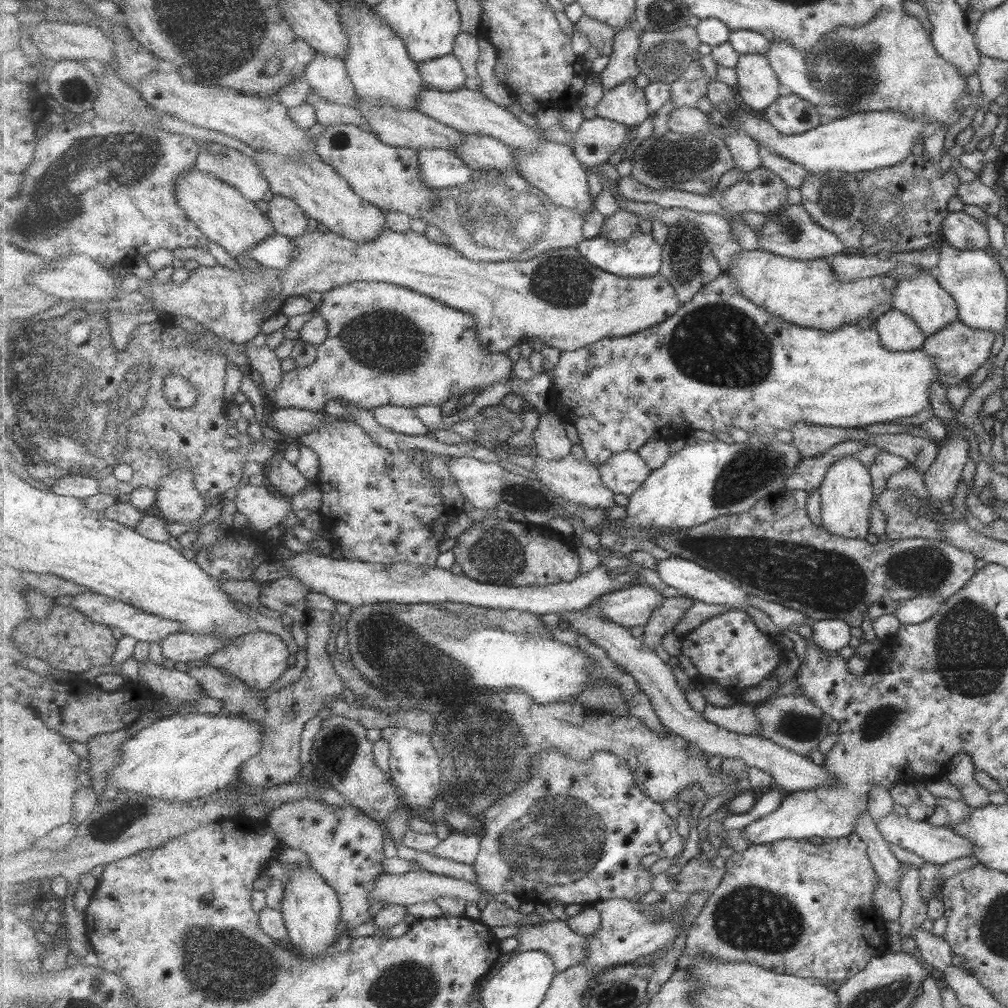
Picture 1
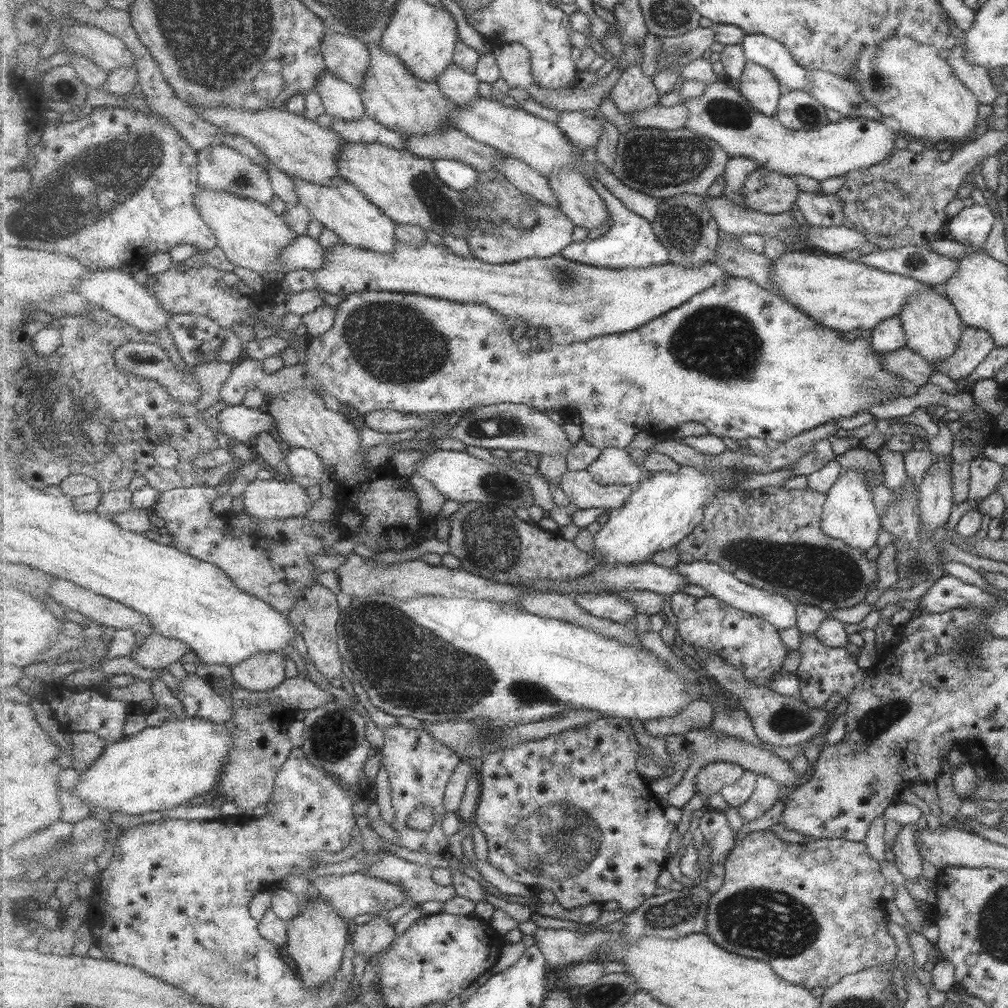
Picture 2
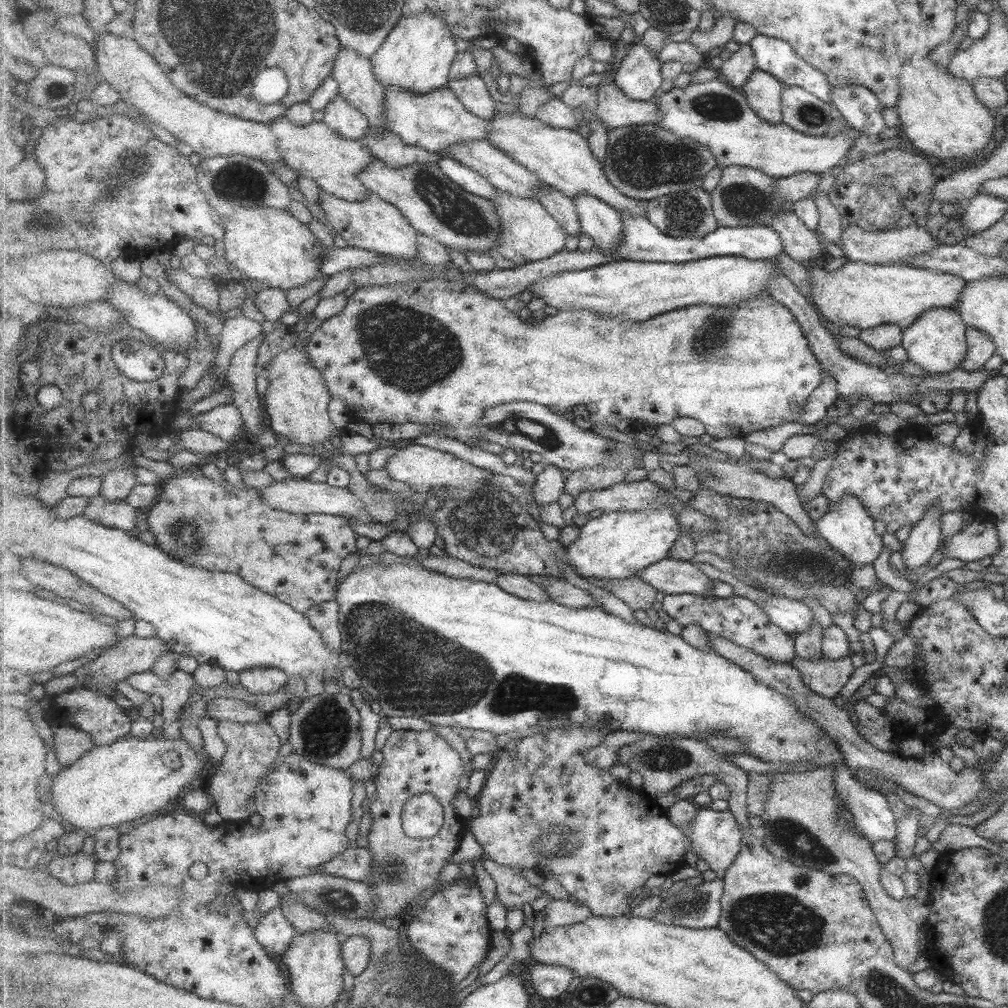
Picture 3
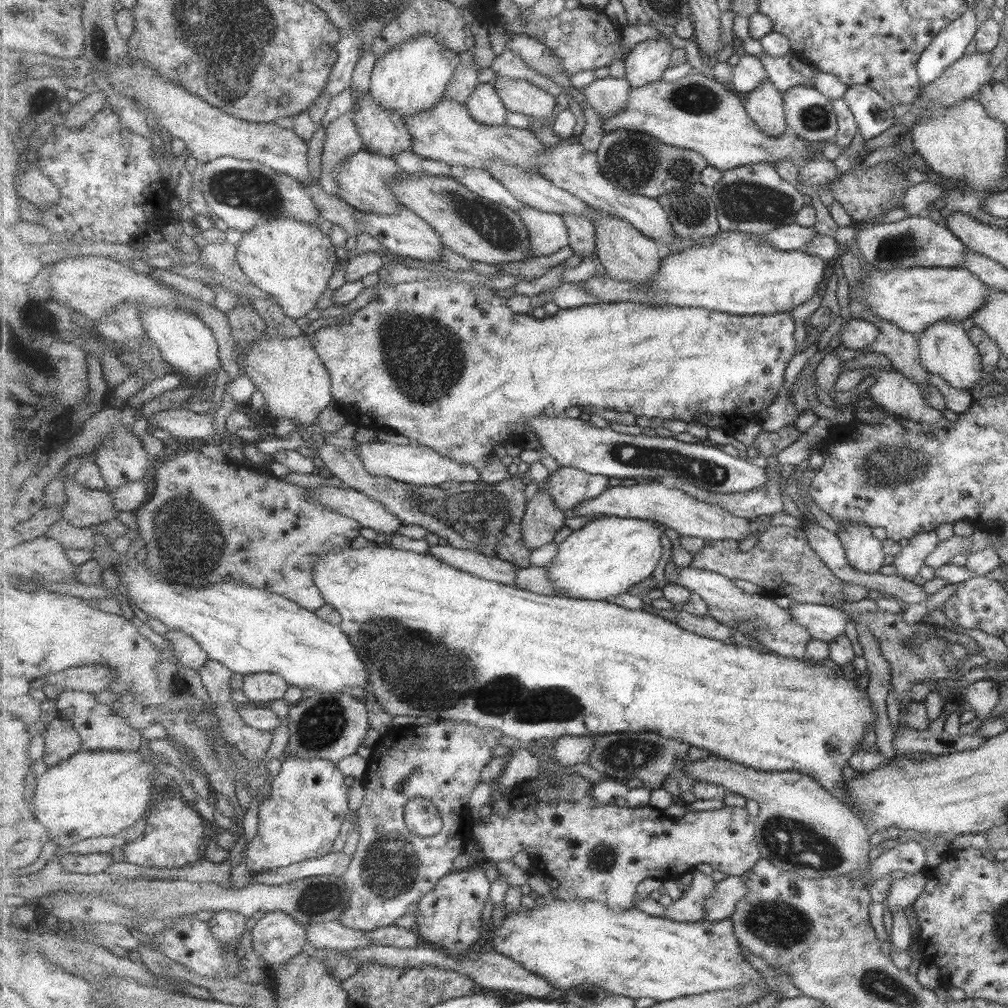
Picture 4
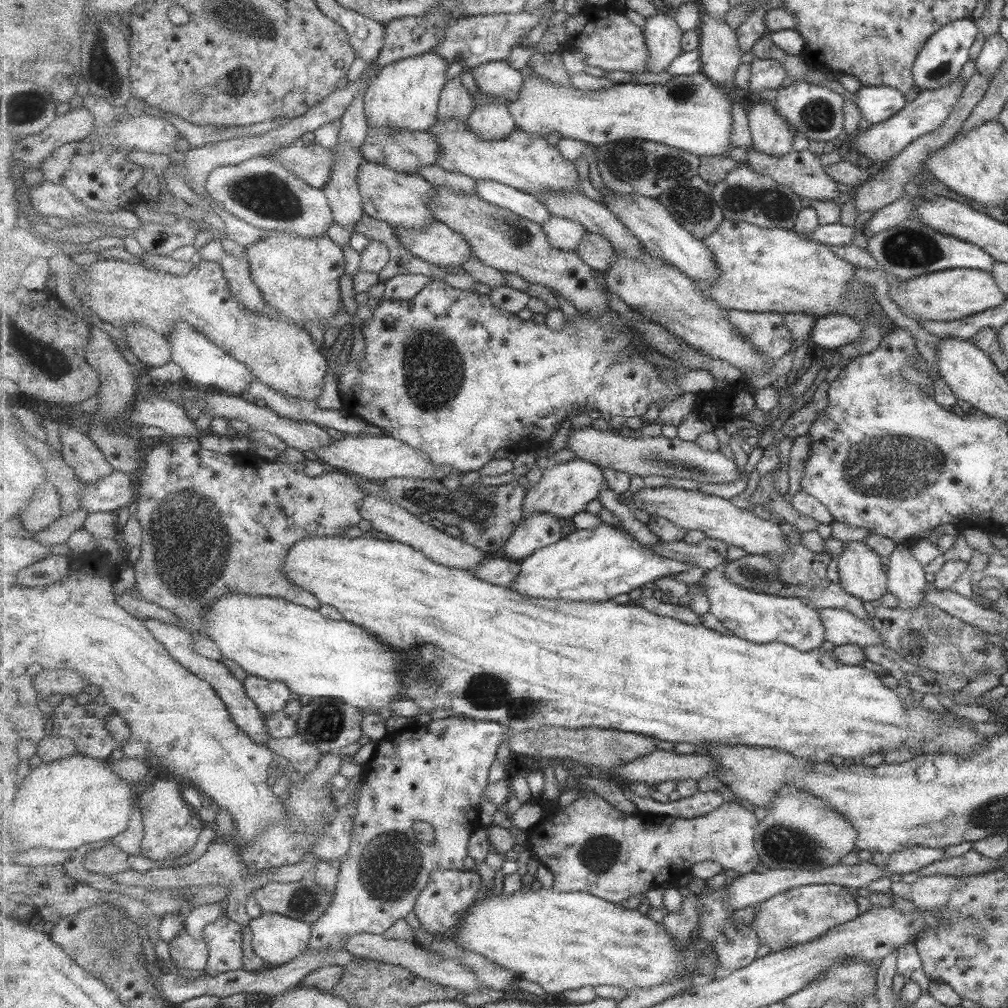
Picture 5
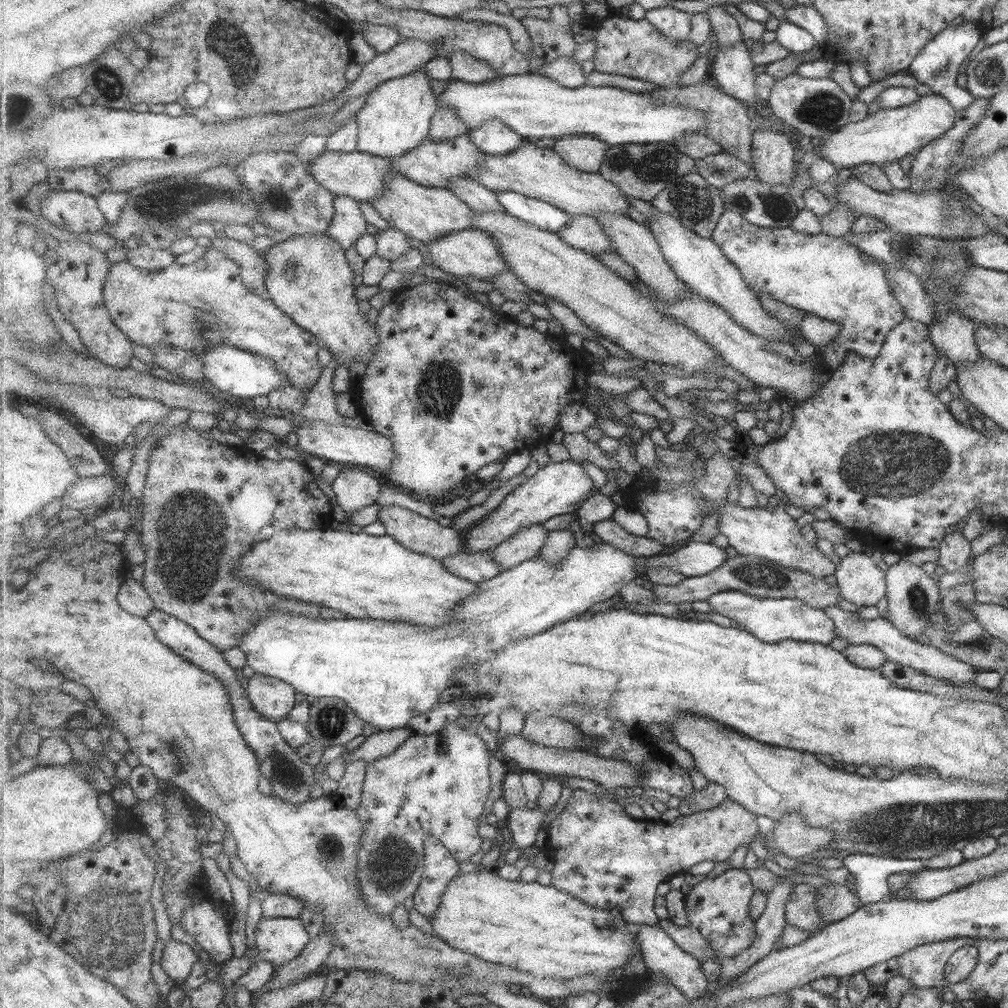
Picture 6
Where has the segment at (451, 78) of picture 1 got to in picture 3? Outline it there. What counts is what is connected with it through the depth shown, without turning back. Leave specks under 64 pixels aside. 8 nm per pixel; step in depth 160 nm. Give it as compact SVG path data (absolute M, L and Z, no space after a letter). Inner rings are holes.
M473 75L464 79L453 79L448 82L448 87L459 97L459 100L473 114L479 118L492 120L497 114L495 103L487 90L487 84L480 75Z

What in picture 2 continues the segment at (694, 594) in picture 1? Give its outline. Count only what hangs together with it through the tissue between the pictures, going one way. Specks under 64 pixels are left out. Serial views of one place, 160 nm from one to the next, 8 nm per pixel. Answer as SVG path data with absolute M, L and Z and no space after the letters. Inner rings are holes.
M693 560L690 563L679 563L676 566L676 569L679 574L686 576L689 585L698 584L699 586L704 586L705 590L708 590L709 596L714 596L737 610L744 610L751 614L758 615L759 617L764 618L764 620L767 620L770 624L778 627L780 630L793 628L797 624L796 605L791 603L786 596L755 588L755 586L743 582L734 574L723 570L718 564L705 562L703 560Z

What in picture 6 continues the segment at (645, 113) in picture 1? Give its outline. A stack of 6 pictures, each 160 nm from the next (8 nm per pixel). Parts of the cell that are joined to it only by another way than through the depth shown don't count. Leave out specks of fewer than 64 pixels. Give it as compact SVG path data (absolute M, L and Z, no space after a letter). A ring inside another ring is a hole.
M671 7L653 9L648 12L646 19L657 30L666 34L669 38L684 42L691 32L691 17L681 10L675 10Z

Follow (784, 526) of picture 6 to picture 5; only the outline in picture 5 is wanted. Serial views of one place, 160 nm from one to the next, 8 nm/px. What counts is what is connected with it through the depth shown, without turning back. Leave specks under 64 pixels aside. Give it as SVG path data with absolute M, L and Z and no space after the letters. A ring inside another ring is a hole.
M645 488L641 489L631 496L625 498L625 502L630 507L635 506L646 511L652 516L660 516L674 522L681 528L686 528L689 532L700 530L707 537L715 540L722 540L728 545L741 547L748 554L763 555L765 553L786 553L788 540L784 536L784 530L781 530L779 523L773 520L767 521L756 516L752 511L738 508L731 504L729 499L717 496L709 496L705 492L683 490L683 488Z

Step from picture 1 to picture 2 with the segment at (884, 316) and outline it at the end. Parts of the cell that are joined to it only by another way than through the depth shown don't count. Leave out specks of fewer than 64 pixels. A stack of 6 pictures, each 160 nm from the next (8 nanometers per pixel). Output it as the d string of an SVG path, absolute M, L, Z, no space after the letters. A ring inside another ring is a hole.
M898 316L886 318L871 329L868 338L871 348L879 354L893 352L906 346L906 335Z

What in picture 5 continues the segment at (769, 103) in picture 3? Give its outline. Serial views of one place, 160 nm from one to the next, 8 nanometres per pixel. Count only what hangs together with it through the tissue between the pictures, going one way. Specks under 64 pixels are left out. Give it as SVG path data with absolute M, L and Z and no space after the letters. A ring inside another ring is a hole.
M757 103L747 116L752 143L757 151L776 157L793 152L794 129L775 103Z

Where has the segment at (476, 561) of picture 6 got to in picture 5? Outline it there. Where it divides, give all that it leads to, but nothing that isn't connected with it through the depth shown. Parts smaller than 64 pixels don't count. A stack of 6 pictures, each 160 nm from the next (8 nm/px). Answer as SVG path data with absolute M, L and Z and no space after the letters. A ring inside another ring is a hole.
M489 556L488 559L474 568L473 572L487 582L497 586L509 587L514 584L522 572L521 562L500 556Z

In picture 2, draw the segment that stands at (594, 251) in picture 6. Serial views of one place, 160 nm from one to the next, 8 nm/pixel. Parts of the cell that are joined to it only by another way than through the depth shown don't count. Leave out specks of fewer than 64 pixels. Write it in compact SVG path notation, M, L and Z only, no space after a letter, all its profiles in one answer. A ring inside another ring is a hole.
M499 170L480 173L476 185L461 193L466 202L467 213L473 220L470 222L470 231L466 234L466 239L474 256L479 260L502 265L519 262L526 258L549 258L561 254L562 250L573 242L576 224L566 216L560 207L549 206L547 203L542 203L527 193L521 192Z

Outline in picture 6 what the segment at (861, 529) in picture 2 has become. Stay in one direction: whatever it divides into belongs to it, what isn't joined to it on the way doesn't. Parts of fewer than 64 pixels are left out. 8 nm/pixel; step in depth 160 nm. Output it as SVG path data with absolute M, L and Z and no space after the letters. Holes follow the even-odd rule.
M848 551L835 565L833 576L842 598L857 608L873 606L886 595L883 572L865 552Z

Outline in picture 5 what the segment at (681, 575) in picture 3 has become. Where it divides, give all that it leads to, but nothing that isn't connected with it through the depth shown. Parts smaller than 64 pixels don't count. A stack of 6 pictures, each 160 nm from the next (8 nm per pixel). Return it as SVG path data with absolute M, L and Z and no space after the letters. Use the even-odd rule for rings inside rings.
M721 564L713 570L706 571L701 581L706 586L706 595L711 601L710 613L728 631L751 642L763 644L783 642L803 652L819 648L824 641L825 629L815 609L804 605L803 600L797 597L785 598L743 588L726 575L726 570L727 566Z

